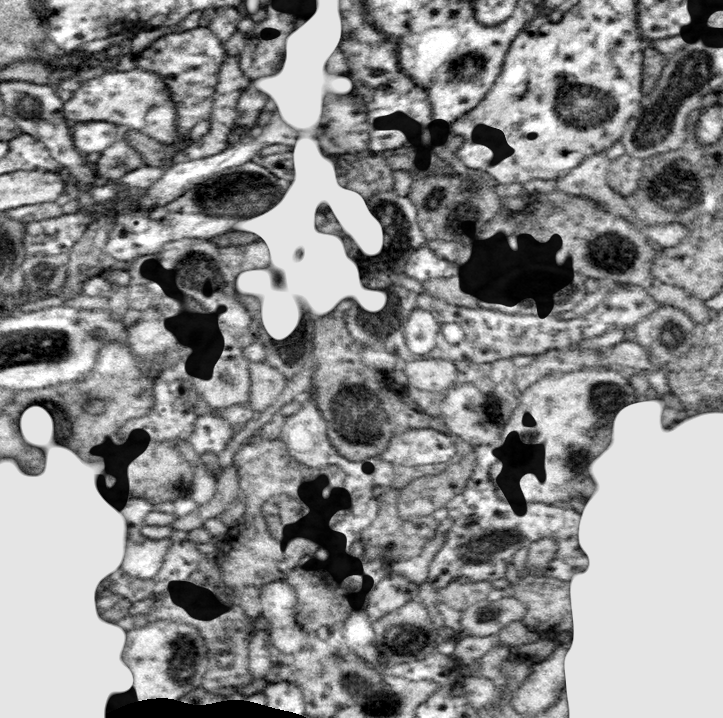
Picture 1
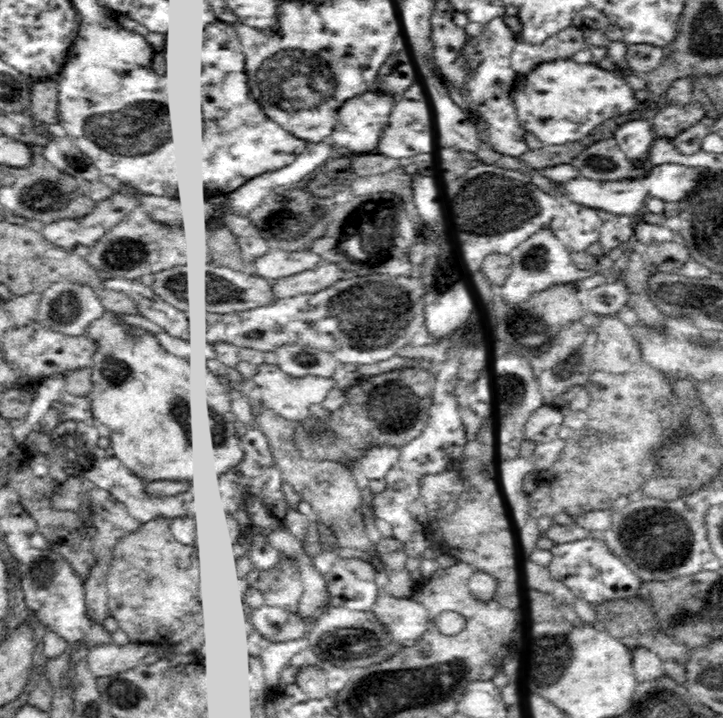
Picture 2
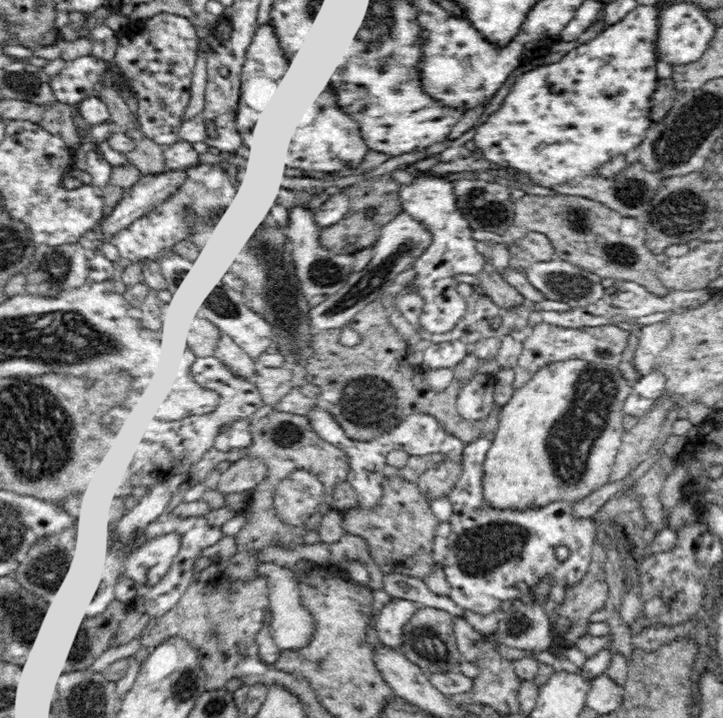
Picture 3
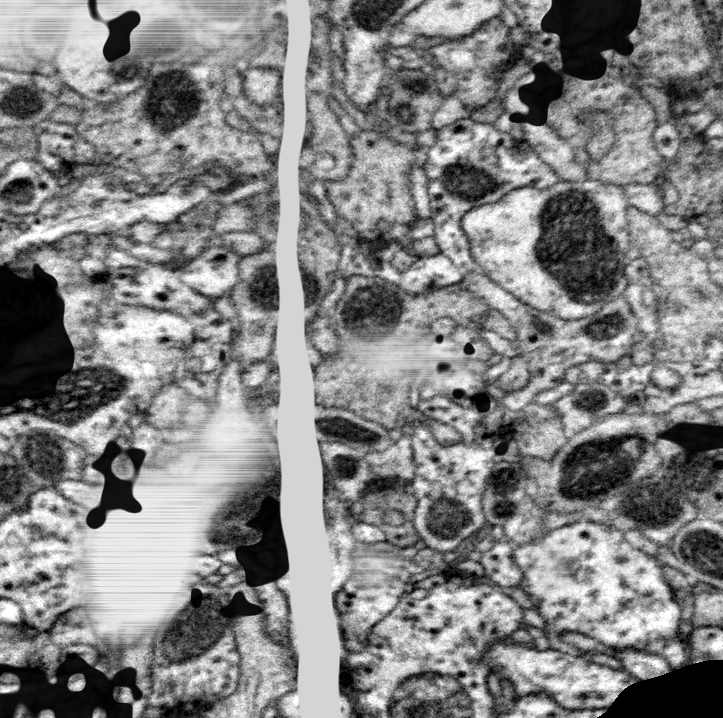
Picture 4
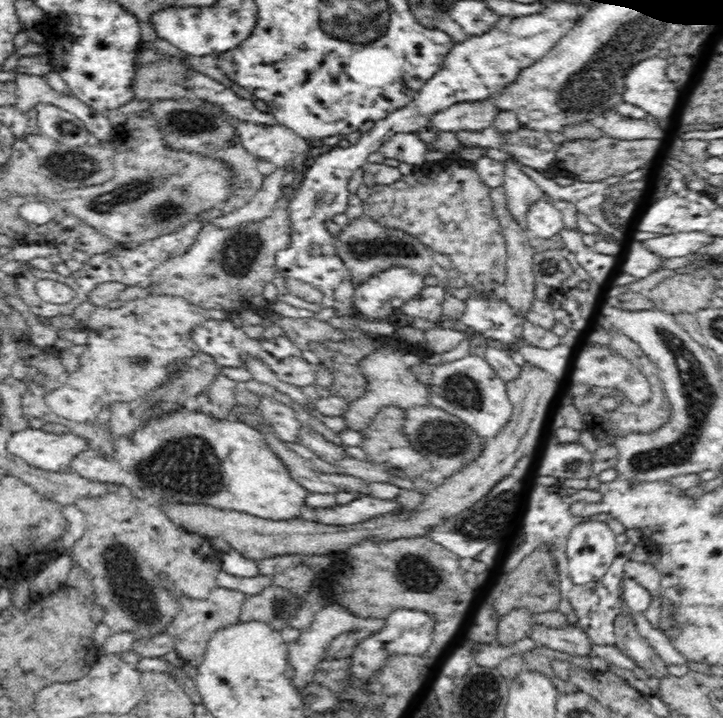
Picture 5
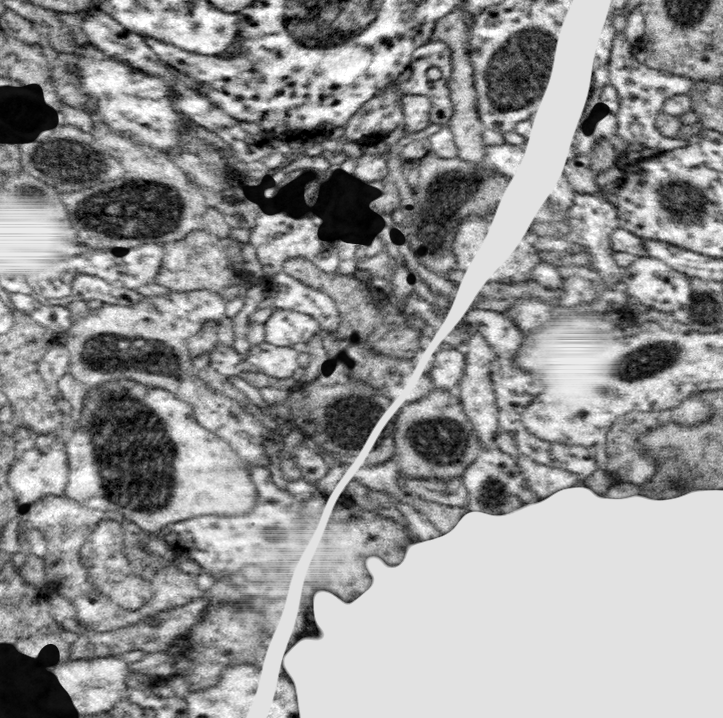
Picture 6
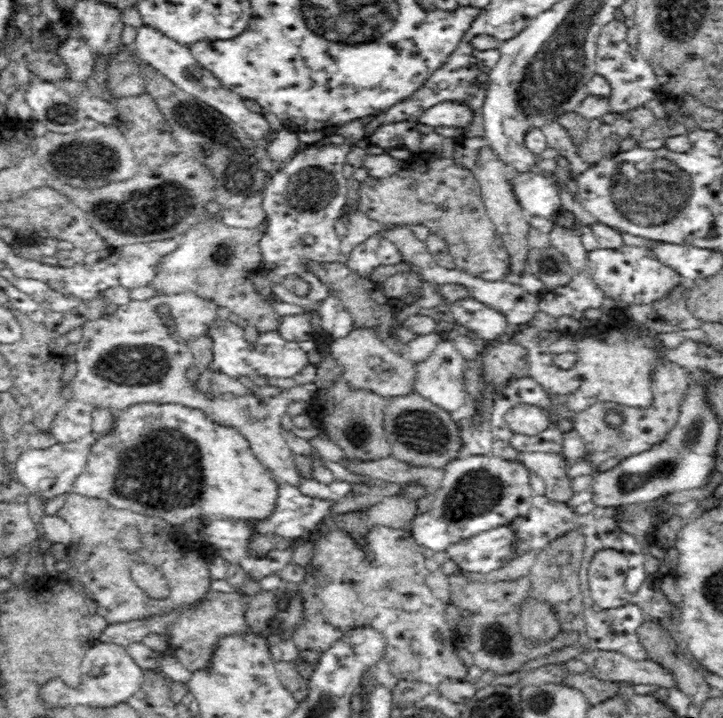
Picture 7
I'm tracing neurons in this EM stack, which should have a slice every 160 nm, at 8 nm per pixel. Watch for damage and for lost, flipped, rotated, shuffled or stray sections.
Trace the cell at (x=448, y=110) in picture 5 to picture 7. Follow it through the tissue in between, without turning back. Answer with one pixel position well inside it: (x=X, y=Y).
(x=447, y=114)

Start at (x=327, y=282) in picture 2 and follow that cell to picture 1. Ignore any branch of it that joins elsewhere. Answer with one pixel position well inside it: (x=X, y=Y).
(x=451, y=290)

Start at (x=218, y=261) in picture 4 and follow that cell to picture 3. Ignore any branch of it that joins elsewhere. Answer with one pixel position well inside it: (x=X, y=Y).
(x=236, y=437)

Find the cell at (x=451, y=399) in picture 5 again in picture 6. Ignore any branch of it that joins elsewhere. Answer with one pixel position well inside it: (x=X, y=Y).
(x=449, y=364)

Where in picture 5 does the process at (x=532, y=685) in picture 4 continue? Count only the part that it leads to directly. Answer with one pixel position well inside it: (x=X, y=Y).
(x=200, y=31)

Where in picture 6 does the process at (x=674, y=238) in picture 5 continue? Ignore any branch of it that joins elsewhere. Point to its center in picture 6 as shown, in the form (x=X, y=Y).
(x=693, y=265)

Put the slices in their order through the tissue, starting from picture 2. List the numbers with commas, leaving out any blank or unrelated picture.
2, 1, 3, 4, 6, 7, 5

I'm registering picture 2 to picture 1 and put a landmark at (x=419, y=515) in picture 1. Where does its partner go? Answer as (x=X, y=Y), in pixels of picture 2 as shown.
(x=330, y=506)

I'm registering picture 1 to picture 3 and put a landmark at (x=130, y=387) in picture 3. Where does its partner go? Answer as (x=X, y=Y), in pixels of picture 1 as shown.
(x=138, y=396)

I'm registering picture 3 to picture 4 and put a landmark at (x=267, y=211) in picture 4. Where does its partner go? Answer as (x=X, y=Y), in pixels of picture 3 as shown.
(x=291, y=500)

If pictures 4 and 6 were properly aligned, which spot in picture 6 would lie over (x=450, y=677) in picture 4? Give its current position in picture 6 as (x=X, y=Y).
(x=310, y=41)

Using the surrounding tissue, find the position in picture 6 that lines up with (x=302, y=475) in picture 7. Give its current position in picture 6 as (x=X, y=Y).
(x=291, y=476)

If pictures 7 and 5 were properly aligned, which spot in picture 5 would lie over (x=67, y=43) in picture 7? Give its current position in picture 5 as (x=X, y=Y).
(x=67, y=57)

